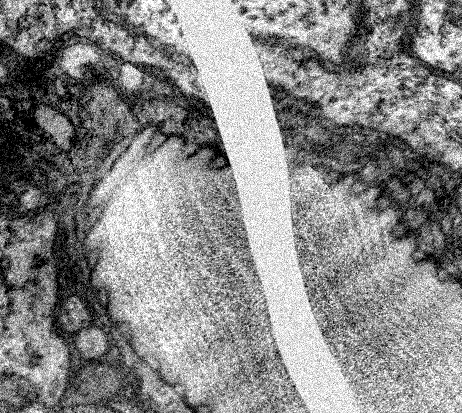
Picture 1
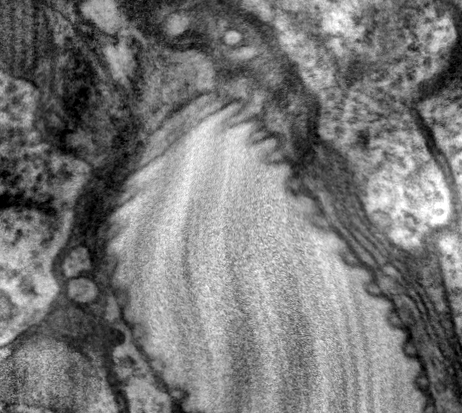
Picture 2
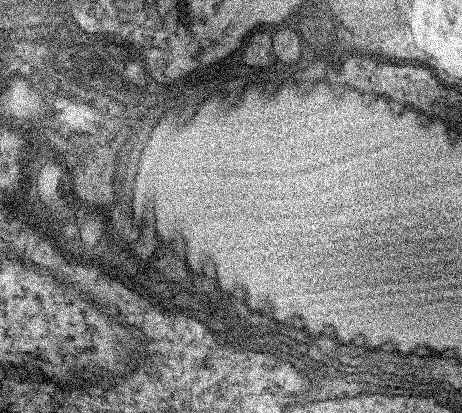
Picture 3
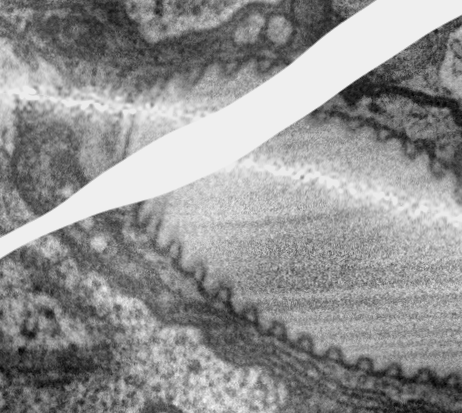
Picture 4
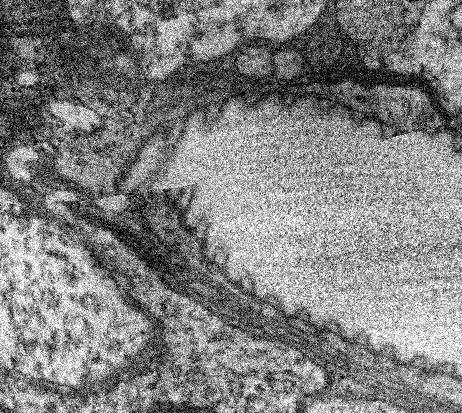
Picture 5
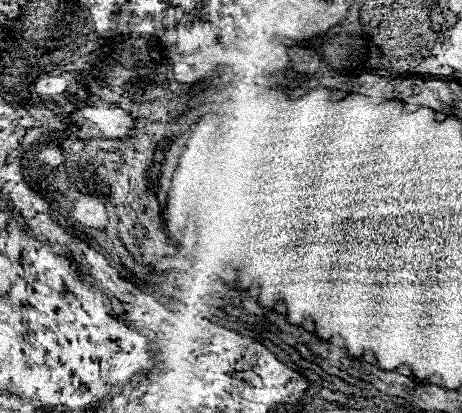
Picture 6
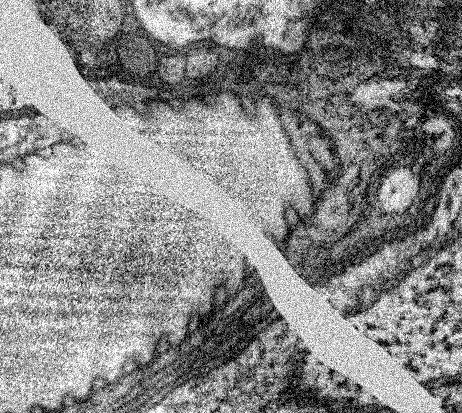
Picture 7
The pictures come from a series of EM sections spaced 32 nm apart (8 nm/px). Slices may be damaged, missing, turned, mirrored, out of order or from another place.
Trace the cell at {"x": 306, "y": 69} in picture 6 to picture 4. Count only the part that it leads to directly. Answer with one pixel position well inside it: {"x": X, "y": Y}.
{"x": 281, "y": 28}

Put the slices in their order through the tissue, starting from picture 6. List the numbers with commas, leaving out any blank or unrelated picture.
6, 7, 5, 1, 3, 2, 4

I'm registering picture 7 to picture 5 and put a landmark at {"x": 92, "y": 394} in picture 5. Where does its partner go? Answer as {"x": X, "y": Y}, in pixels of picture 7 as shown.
{"x": 380, "y": 412}

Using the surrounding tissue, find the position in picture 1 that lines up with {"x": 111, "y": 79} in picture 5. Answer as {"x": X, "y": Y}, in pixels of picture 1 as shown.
{"x": 42, "y": 181}

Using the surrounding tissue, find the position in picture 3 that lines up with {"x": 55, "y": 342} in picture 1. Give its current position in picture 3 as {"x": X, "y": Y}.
{"x": 269, "y": 18}

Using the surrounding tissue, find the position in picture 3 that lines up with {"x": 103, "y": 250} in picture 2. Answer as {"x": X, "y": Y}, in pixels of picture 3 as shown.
{"x": 255, "y": 81}

